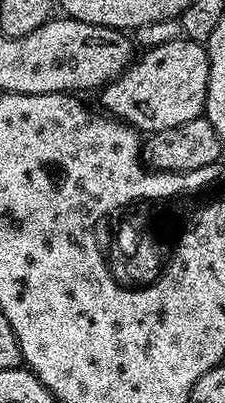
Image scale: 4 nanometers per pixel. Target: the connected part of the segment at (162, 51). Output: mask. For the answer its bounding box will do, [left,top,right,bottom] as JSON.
[98,40,209,135]

